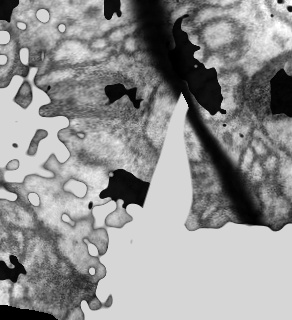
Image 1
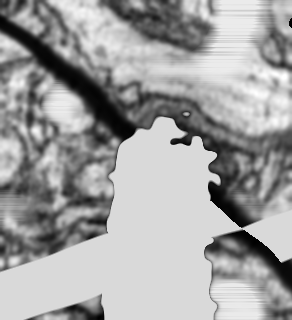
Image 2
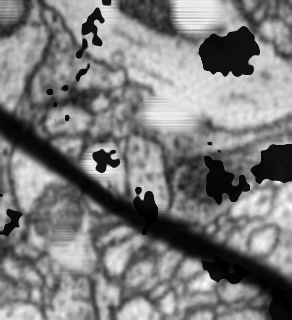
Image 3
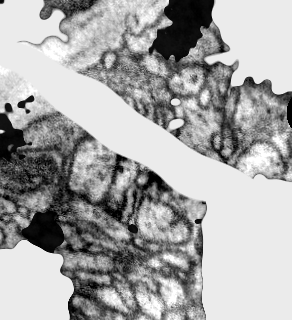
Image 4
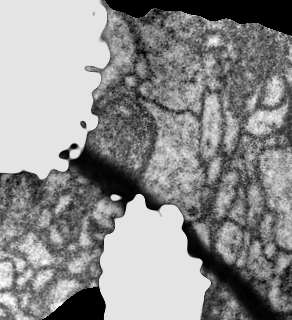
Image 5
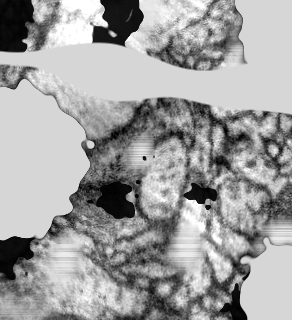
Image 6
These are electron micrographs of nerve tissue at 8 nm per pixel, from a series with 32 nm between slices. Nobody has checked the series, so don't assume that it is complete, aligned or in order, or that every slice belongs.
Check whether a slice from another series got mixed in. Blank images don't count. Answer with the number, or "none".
5

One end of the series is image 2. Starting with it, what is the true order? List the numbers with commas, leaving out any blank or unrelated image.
2, 4, 3, 6, 1

